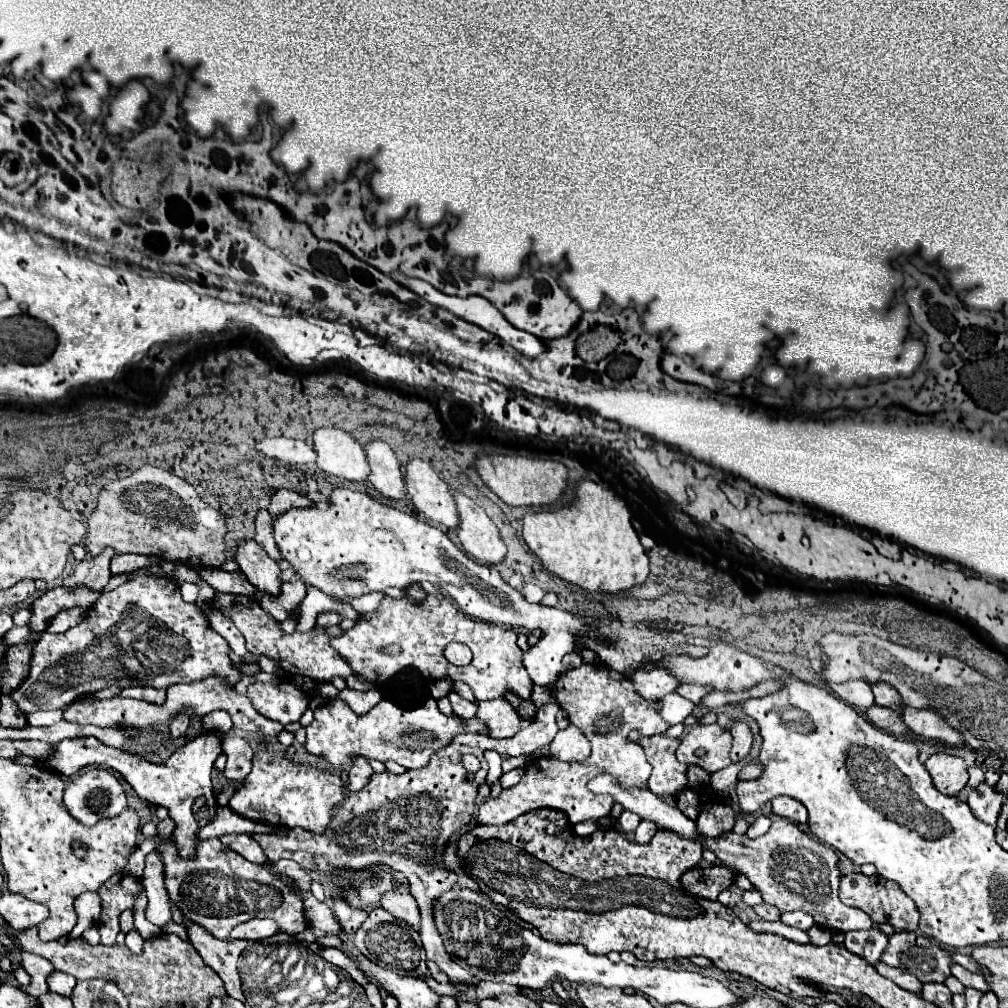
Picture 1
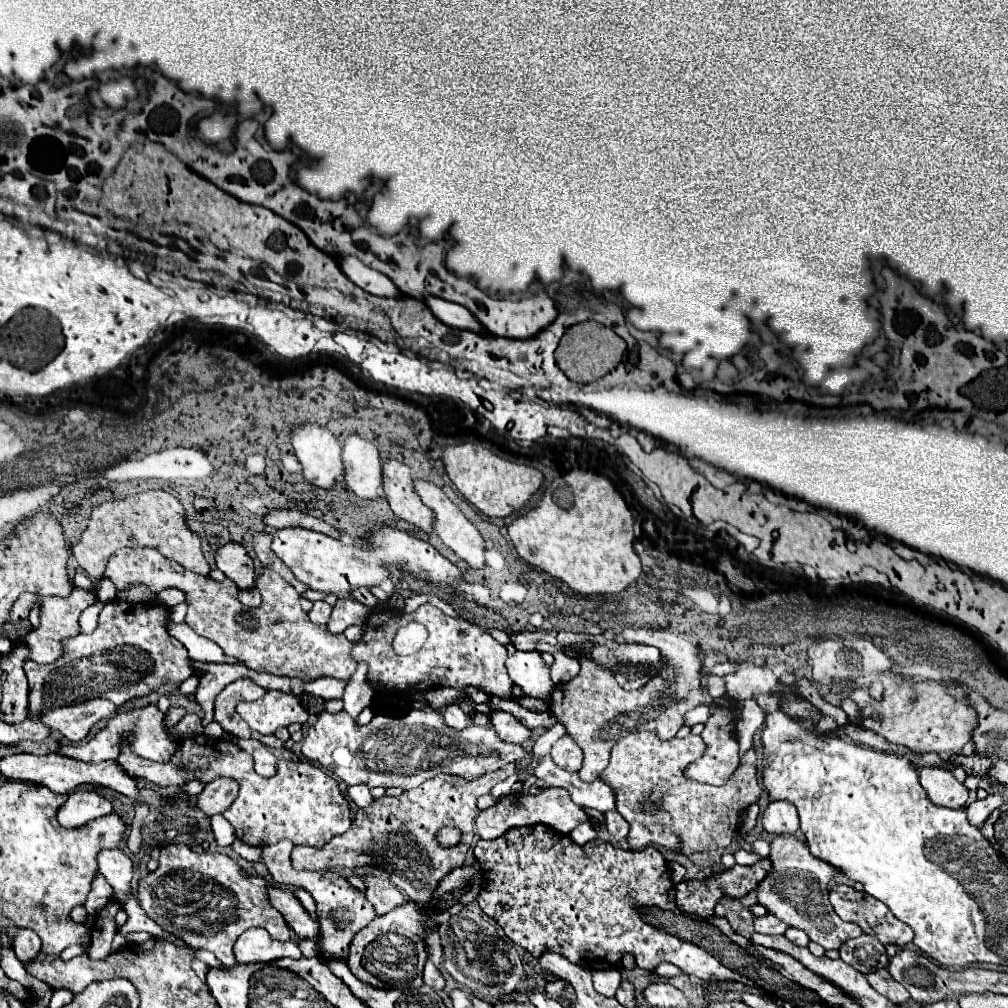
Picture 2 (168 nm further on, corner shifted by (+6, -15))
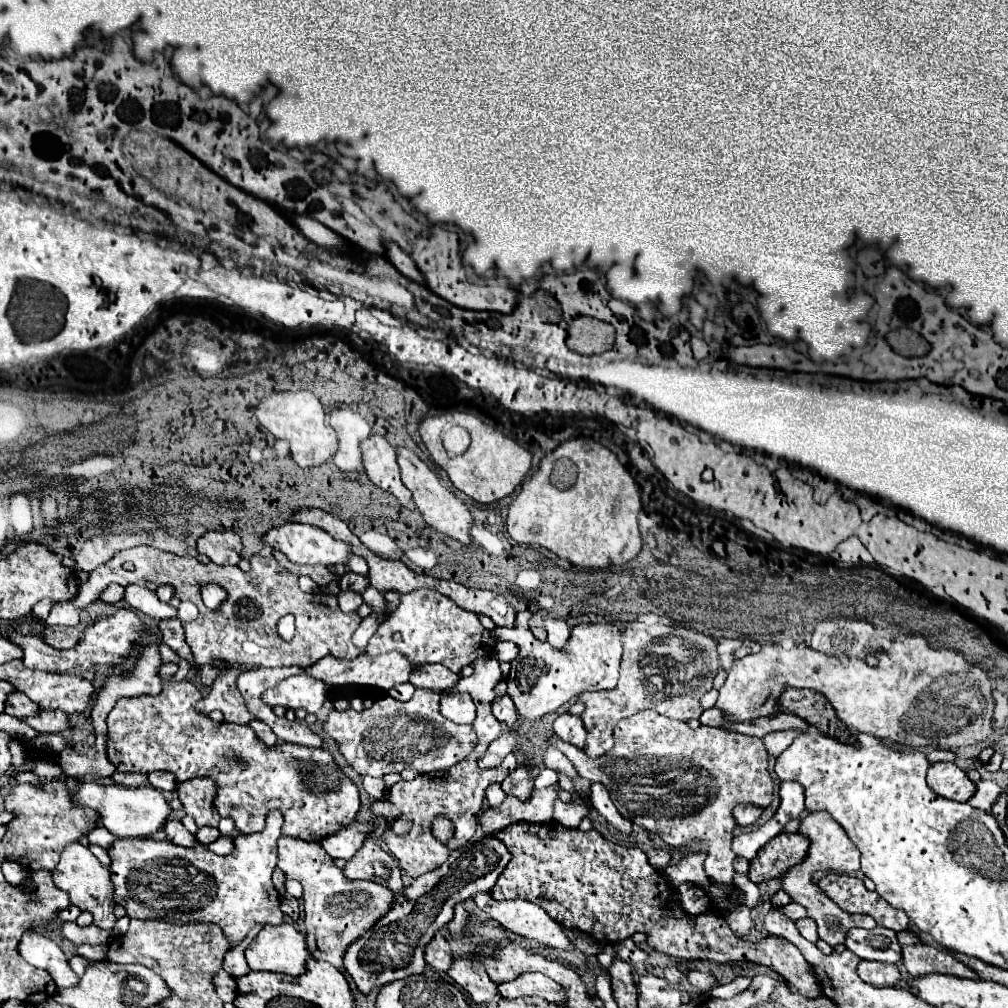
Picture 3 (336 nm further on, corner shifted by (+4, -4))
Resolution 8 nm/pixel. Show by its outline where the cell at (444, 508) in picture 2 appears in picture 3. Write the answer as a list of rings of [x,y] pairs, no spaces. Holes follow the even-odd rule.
[[[400,448],[398,450],[398,466],[402,472],[402,482],[406,484],[406,488],[412,492],[414,496],[414,504],[420,510],[420,514],[424,516],[424,520],[436,528],[438,532],[462,542],[462,544],[472,544],[472,536],[470,536],[470,528],[474,526],[472,514],[466,508],[466,504],[462,504],[448,488],[444,488],[440,484],[440,480],[436,478],[436,474],[410,450]]]

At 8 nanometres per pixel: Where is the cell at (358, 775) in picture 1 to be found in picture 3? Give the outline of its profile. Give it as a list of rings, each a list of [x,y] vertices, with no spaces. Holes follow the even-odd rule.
[[[362,776],[362,786],[364,786],[364,790],[366,790],[372,798],[384,798],[384,794],[386,794],[386,784],[384,784],[382,778]]]

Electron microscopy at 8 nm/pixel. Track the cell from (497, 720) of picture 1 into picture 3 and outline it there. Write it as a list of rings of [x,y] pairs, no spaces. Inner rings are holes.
[[[530,610],[516,614],[514,628],[496,628],[494,636],[502,640],[512,640],[518,644],[520,654],[510,664],[514,676],[508,678],[508,694],[518,710],[522,722],[538,722],[542,716],[558,710],[568,700],[576,698],[586,690],[608,690],[616,686],[618,680],[618,666],[622,656],[622,642],[620,642],[620,626],[608,622],[594,622],[594,624],[578,624],[576,632],[572,634],[572,642],[566,644],[566,650],[556,650],[548,642],[540,642],[530,632],[528,620],[532,618]]]

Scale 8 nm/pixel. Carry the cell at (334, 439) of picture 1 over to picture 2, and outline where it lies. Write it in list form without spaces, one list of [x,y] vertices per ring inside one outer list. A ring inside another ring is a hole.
[[[316,423],[294,425],[290,429],[290,441],[294,455],[302,465],[302,473],[312,485],[328,489],[344,475],[340,459],[342,447],[326,427]]]

